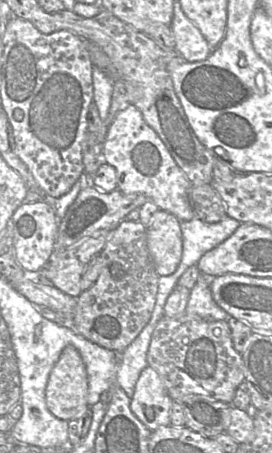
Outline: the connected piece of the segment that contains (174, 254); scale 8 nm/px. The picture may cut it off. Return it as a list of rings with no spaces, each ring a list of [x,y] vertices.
[[[159,209],[147,227],[147,246],[159,276],[169,276],[177,269],[183,253],[181,221]]]

